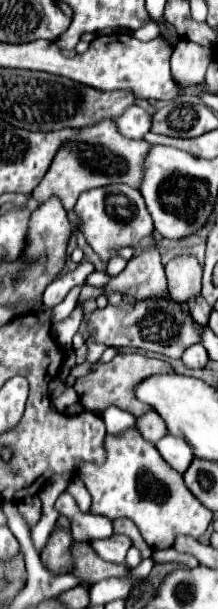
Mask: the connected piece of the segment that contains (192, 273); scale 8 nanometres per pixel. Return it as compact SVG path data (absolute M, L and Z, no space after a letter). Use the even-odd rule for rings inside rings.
M178 256L166 264L170 296L176 302L186 302L200 294L202 288L202 266L194 256Z

